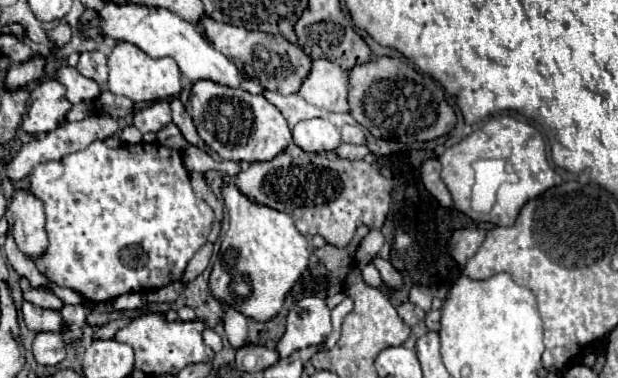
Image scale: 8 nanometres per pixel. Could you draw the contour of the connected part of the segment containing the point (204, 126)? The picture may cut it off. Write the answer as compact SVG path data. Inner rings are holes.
M195 81L191 87L193 121L205 145L221 159L229 161L271 161L291 143L291 131L285 117L263 95L251 95L213 81ZM245 133L245 137L243 137Z

